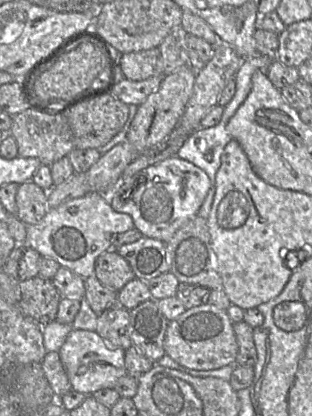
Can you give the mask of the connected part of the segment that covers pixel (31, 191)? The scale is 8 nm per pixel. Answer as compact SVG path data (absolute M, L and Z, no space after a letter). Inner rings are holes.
M33 181L19 185L16 193L17 216L26 224L36 224L48 211L46 190Z

